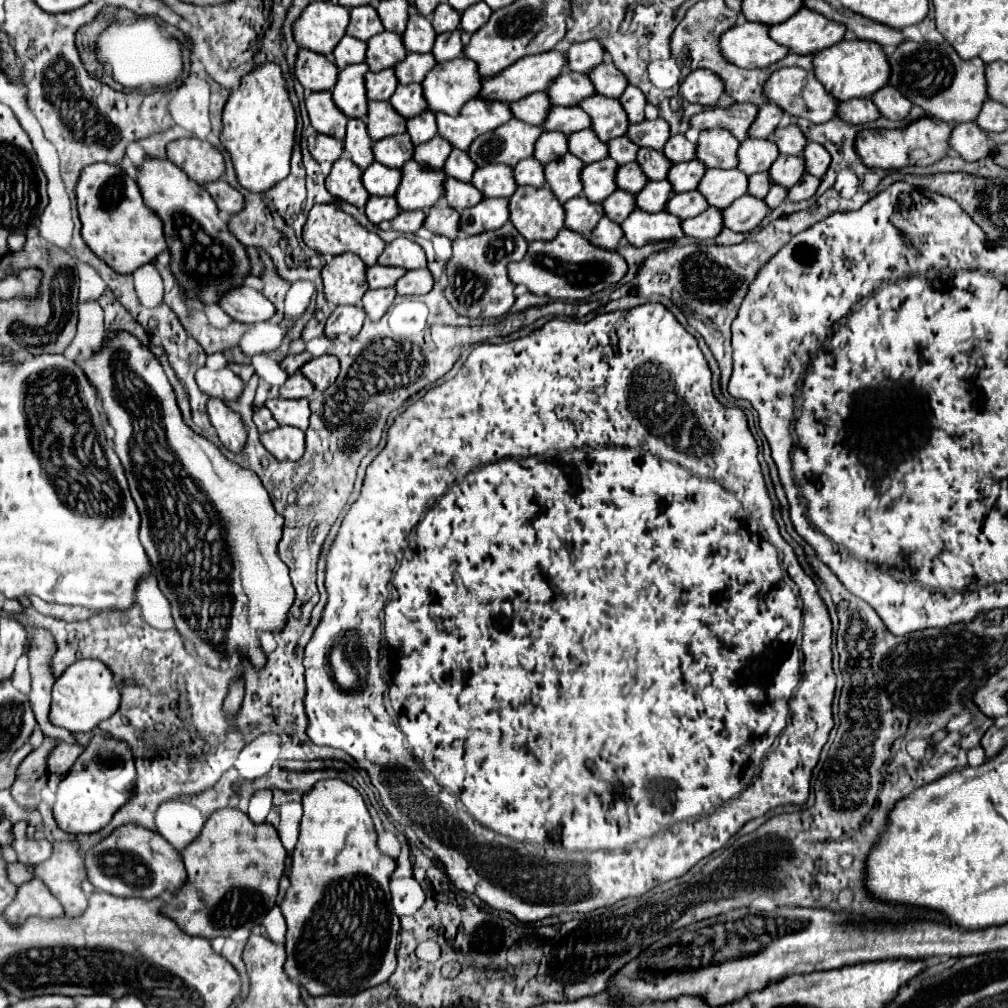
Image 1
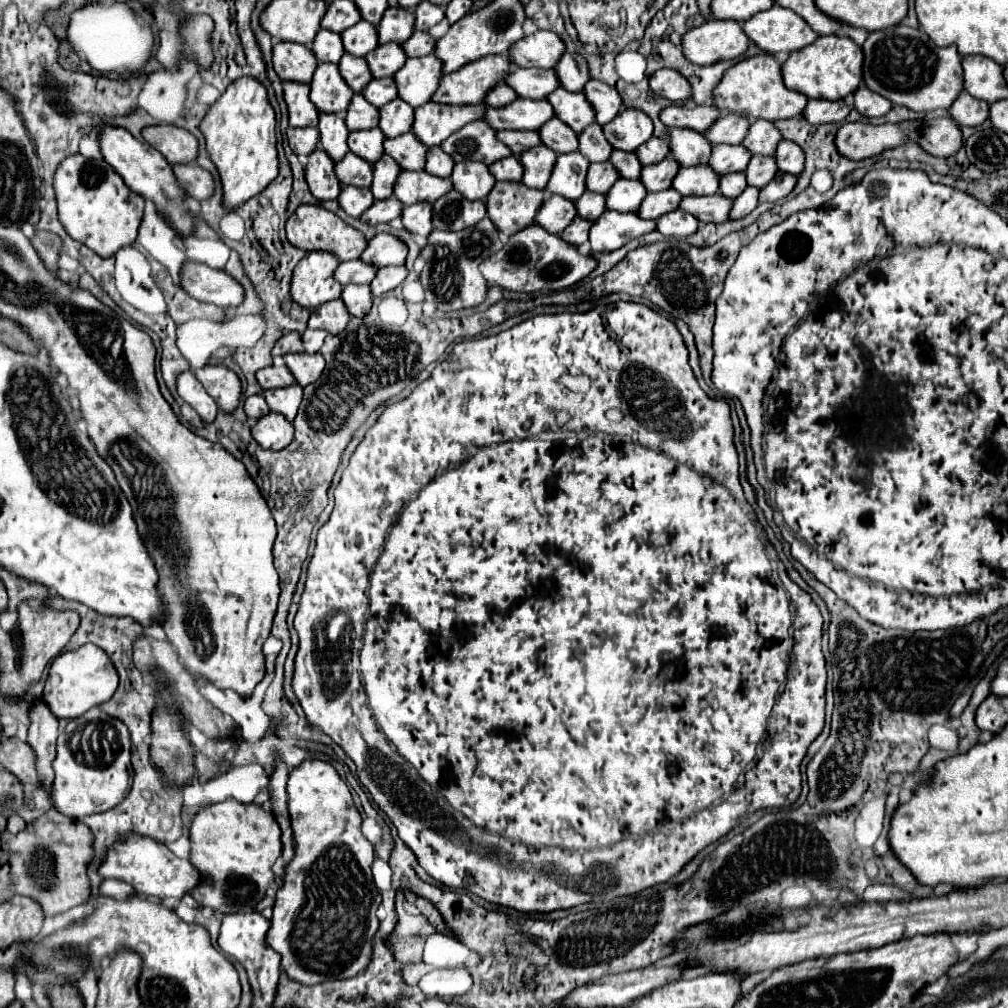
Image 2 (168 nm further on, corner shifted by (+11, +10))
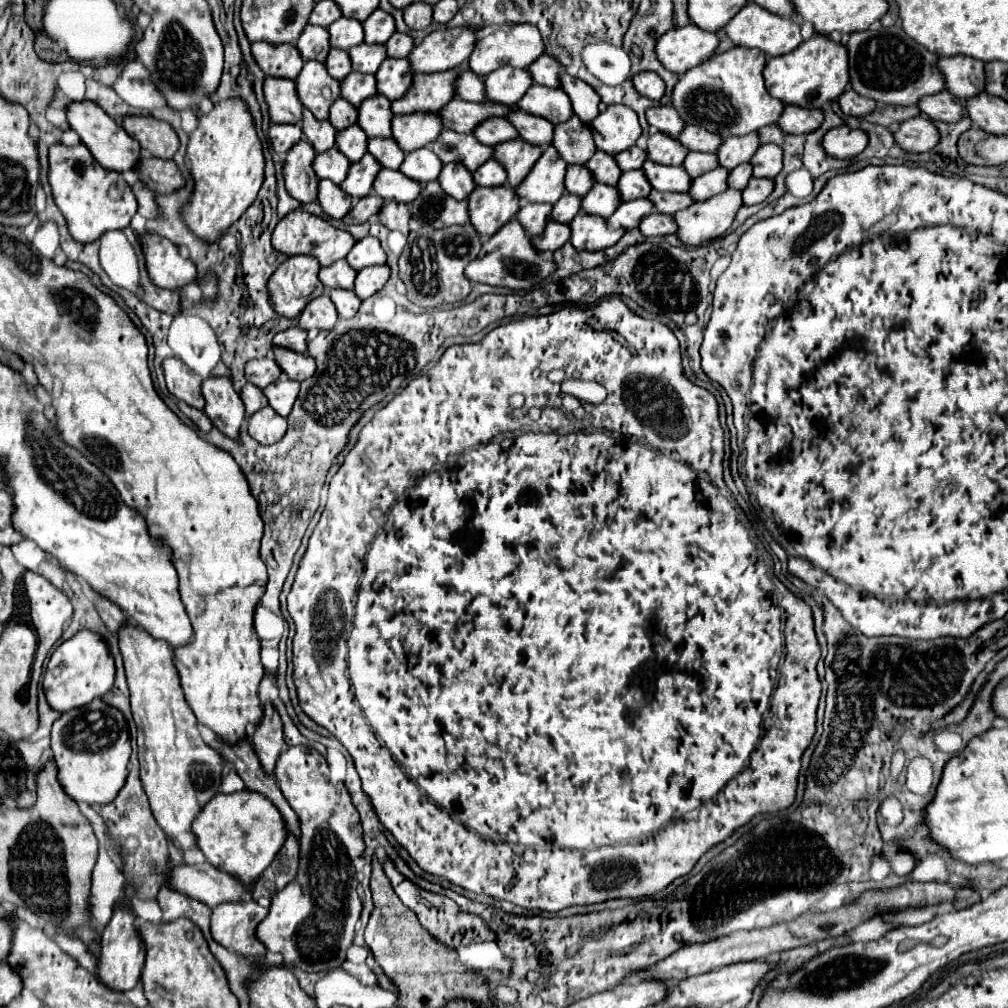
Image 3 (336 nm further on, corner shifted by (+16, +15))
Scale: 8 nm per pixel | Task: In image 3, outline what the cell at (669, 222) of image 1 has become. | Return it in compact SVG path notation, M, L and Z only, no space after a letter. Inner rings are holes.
M578 213L572 223L570 243L576 249L584 251L600 251L616 245L626 229L608 229L608 221L602 217L592 217L590 213Z

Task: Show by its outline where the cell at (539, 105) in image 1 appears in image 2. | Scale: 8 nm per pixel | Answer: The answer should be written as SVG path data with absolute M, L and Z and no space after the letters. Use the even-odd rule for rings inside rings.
M495 84L487 96L485 96L485 104L487 106L495 106L495 108L501 108L501 106L507 106L511 100L515 100L517 94L513 94L513 90L509 90L509 86L505 84Z

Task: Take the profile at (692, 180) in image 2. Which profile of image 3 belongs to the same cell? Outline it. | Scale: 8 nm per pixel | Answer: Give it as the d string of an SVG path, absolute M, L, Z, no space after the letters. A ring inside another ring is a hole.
M646 161L642 169L656 191L688 191L686 187L692 185L692 177L684 173L684 167L666 167L656 165L654 161Z

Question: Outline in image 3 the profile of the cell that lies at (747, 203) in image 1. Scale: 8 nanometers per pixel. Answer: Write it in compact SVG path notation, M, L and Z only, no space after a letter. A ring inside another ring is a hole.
M652 191L650 201L656 205L656 211L666 215L674 215L682 209L688 209L688 205L696 203L692 201L692 197L688 197L688 193L664 193L664 191Z

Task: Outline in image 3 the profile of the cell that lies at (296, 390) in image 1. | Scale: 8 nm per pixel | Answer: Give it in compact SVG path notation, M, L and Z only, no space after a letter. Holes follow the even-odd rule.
M268 357L252 359L252 361L248 361L248 365L246 365L246 379L248 379L252 385L260 387L260 389L264 389L266 385L278 381L280 375L282 375L282 369L278 367L278 363L276 363L274 359L268 359Z

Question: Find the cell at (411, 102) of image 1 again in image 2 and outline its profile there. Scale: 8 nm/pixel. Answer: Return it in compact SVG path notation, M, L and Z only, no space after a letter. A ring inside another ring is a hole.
M379 78L379 80L371 80L365 86L365 90L361 90L361 94L369 104L373 104L375 108L381 108L393 98L397 98L397 86L393 86L391 78Z

